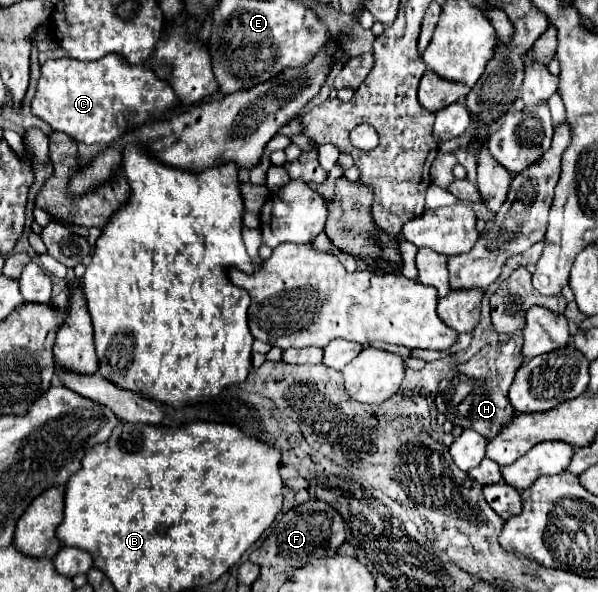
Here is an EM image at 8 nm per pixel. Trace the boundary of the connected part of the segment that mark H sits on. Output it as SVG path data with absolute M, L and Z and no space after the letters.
M504 344L482 348L474 358L470 358L464 364L458 364L446 374L446 378L440 380L436 394L436 406L440 414L444 414L452 424L472 428L480 432L484 438L492 438L492 434L500 432L500 426L508 422L508 414L512 414L514 410L508 400L508 388L520 364L522 356L518 344L512 352L506 352Z

